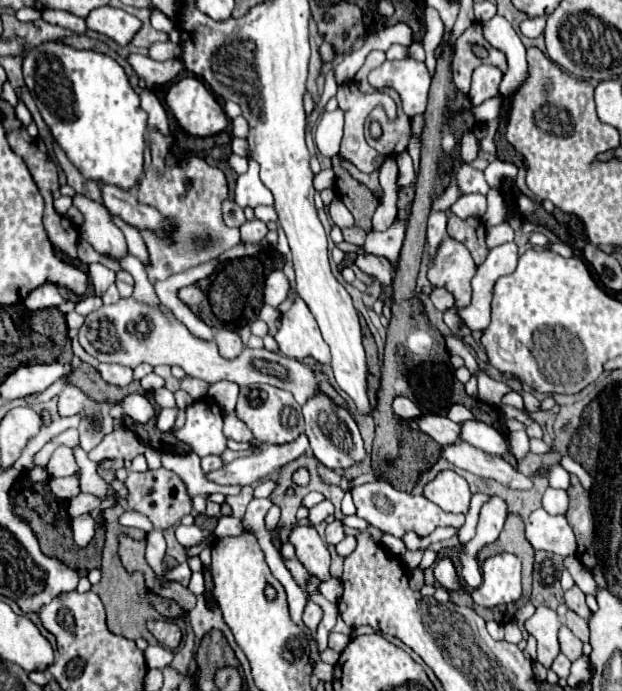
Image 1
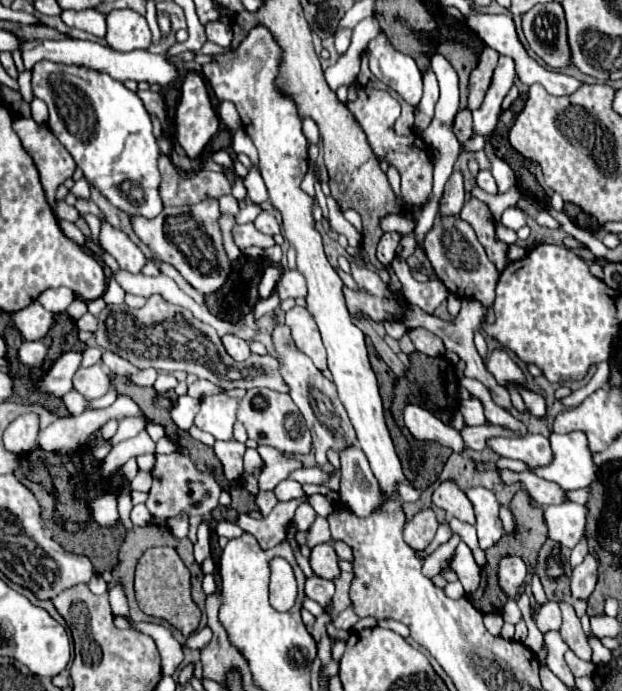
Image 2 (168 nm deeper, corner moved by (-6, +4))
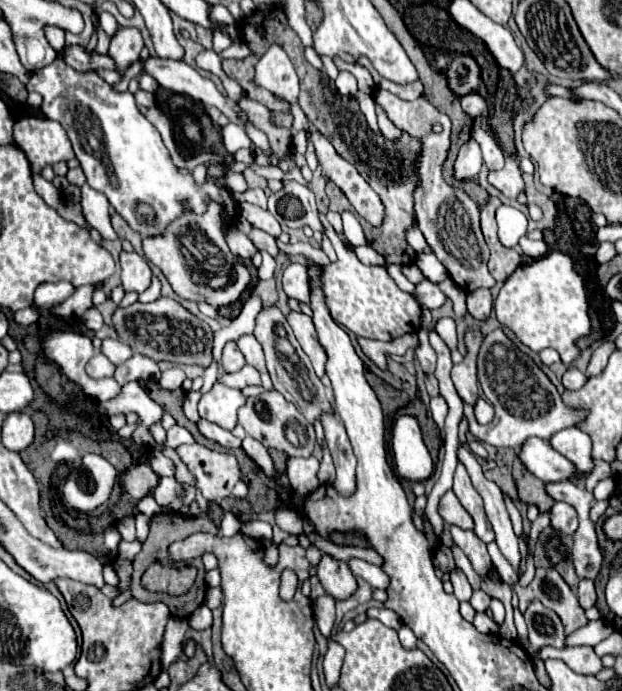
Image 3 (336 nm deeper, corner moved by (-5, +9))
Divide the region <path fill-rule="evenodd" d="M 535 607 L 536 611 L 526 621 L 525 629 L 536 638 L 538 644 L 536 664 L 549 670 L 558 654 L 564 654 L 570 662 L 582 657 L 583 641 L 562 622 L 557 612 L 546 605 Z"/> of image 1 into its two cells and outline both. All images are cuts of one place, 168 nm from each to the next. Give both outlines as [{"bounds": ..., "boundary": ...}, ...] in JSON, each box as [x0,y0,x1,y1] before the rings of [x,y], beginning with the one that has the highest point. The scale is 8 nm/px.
[{"bounds":[525,605,564,670],"boundary":[[[546,605],[535,607],[536,611],[526,621],[525,629],[529,635],[536,638],[538,644],[536,664],[542,665],[546,670],[549,670],[558,654],[561,654],[558,632],[564,623],[554,609],[550,609]]]},{"bounds":[558,624,583,662],"boundary":[[[564,624],[561,625],[558,632],[559,646],[561,654],[568,657],[570,662],[576,661],[579,657],[582,657],[582,645],[583,641],[578,639],[572,630]]]}]

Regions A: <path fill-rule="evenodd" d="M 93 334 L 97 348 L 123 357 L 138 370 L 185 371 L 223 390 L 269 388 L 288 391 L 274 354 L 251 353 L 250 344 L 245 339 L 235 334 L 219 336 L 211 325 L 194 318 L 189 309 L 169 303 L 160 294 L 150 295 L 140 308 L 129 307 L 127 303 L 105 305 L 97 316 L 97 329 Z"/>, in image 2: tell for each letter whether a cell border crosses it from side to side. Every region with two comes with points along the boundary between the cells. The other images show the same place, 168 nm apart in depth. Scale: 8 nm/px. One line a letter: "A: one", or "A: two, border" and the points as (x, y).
A: two, border (221, 336), (220, 341), (223, 347), (237, 361), (241, 361), (251, 354)

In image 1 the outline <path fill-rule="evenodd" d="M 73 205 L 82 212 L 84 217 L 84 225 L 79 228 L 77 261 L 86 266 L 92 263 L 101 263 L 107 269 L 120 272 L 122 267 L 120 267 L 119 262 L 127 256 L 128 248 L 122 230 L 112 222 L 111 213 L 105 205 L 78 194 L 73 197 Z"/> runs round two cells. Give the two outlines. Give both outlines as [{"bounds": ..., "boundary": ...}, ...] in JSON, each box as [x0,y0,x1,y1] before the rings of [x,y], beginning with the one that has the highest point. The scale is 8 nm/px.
[{"bounds":[73,194,128,262],"boundary":[[[76,194],[73,205],[82,212],[84,225],[79,228],[79,236],[97,253],[120,262],[127,256],[128,248],[122,230],[112,222],[113,216],[105,205]]]},{"bounds":[77,238,122,272],"boundary":[[[79,238],[77,243],[77,261],[82,262],[82,264],[86,266],[92,263],[101,263],[106,266],[107,269],[115,272],[120,272],[122,270],[118,261],[97,253],[90,243],[82,238]]]}]

